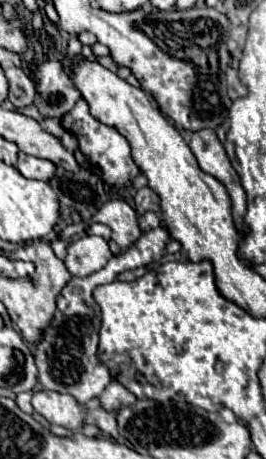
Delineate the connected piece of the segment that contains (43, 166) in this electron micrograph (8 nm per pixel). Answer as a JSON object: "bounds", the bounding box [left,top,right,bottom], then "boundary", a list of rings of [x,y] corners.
{"bounds":[17,153,55,181],"boundary":[[[19,153],[19,163],[17,169],[27,177],[27,179],[37,179],[37,181],[49,181],[51,175],[55,175],[55,163],[49,159],[39,159],[31,157],[25,153]]]}

